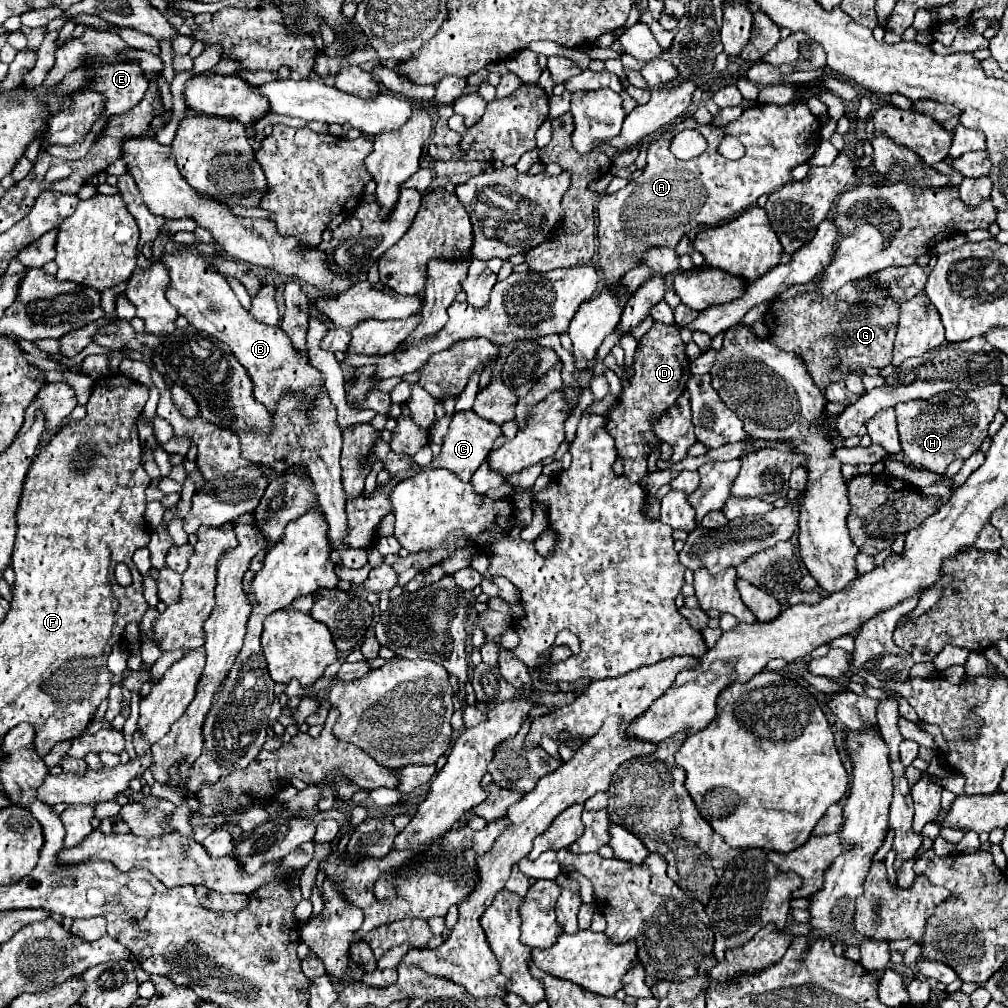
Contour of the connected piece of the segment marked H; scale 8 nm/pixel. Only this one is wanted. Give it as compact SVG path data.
M987 385L975 391L945 391L929 399L915 399L895 405L899 437L903 453L909 457L911 465L923 467L933 473L943 473L947 465L955 459L967 459L977 451L987 437L989 423L999 409L1003 385Z

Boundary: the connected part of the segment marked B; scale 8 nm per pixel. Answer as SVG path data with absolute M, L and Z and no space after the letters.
M187 249L177 255L165 253L163 265L167 267L171 279L165 291L167 301L177 307L179 315L183 315L195 329L205 331L231 347L237 361L249 371L255 399L265 405L269 413L277 411L279 399L289 391L303 393L307 401L313 401L319 395L321 387L325 385L323 373L309 365L307 355L293 347L291 339L281 327L267 327L255 321L249 311L241 307L229 283L219 271L215 271L207 261L203 261L199 255L189 253Z

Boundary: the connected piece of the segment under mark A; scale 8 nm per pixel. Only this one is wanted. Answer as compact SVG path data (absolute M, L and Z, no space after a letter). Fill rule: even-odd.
M791 101L787 105L755 103L723 131L713 125L699 125L691 117L681 123L681 129L697 129L707 139L707 149L699 157L691 161L673 157L669 145L677 133L675 127L649 143L647 165L641 177L629 181L625 189L605 193L597 203L599 269L607 285L619 281L625 271L637 267L643 249L651 245L675 247L691 229L729 222L727 219L755 205L761 195L771 195L791 183L791 169L807 163L821 141L821 119L813 115L803 101ZM725 133L737 137L745 145L745 155L739 161L729 161L717 153Z

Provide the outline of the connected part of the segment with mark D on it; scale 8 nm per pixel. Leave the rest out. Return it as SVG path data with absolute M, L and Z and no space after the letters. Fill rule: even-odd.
M653 323L649 333L641 339L641 349L635 353L633 375L629 379L631 387L623 389L621 403L607 415L607 433L615 439L617 453L623 457L625 477L629 481L639 483L647 475L647 453L653 453L659 443L655 433L651 433L651 421L675 405L689 377L689 361L679 331L673 325L667 327L663 323Z

